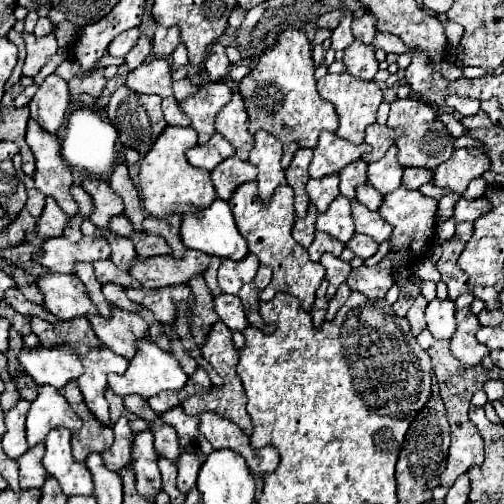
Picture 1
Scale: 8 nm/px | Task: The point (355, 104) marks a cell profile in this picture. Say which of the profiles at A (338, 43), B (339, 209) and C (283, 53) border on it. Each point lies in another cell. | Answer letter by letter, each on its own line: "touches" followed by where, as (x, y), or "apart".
A: apart
B: apart
C: touches (330, 103)

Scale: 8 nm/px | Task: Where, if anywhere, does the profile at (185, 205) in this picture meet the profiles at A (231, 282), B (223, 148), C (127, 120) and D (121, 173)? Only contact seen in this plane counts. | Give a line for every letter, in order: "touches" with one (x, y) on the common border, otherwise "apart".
A: apart
B: touches (191, 163)
C: touches (156, 140)
D: touches (141, 203)

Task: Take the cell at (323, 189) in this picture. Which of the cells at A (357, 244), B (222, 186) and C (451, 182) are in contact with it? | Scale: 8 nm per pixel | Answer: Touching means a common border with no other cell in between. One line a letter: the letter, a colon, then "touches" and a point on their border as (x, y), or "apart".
A: apart
B: apart
C: apart

